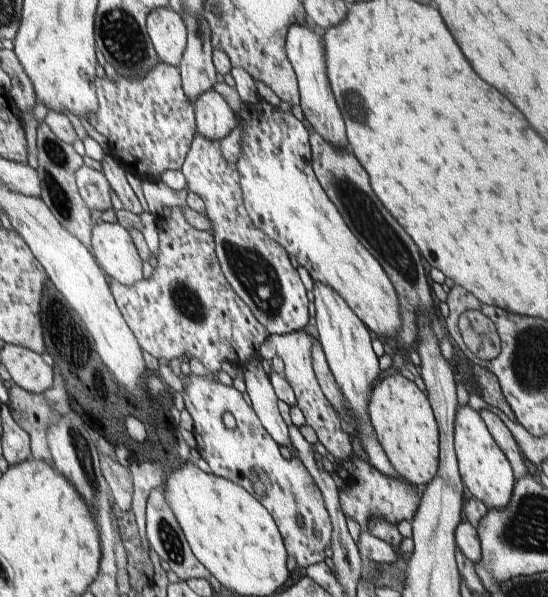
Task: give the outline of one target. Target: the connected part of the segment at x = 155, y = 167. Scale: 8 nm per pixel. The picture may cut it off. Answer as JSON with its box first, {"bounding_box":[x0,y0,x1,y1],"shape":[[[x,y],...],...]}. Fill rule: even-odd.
{"bounding_box":[87,63,198,180],"shape":[[[158,63],[146,76],[135,77],[134,79],[120,78],[118,82],[110,82],[106,77],[105,80],[96,78],[95,85],[99,97],[99,109],[93,114],[89,115],[87,119],[89,123],[98,131],[106,140],[109,142],[110,152],[114,155],[114,158],[121,164],[128,172],[132,172],[135,176],[142,180],[153,180],[159,178],[161,172],[166,170],[180,171],[186,162],[186,156],[191,148],[191,143],[194,142],[195,135],[198,134],[198,128],[195,124],[195,109],[193,104],[190,102],[188,96],[186,96],[182,83],[181,72],[176,66],[172,66],[166,63]]]}

